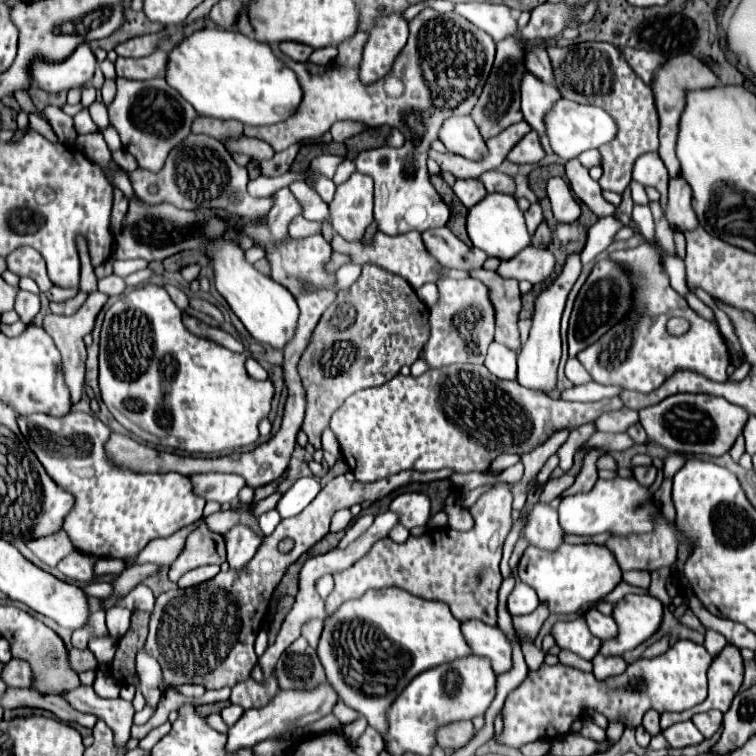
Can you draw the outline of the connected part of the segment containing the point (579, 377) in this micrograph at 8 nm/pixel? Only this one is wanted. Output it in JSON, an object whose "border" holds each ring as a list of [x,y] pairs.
{"border":[[[569,358],[565,364],[565,374],[573,384],[585,384],[591,380],[591,376],[585,372],[585,368],[581,366],[581,362],[577,358]]]}

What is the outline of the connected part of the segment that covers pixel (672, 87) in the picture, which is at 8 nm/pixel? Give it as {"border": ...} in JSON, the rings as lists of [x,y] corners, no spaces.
{"border":[[[681,54],[681,56],[675,56],[675,58],[667,60],[667,64],[663,64],[663,68],[659,68],[659,72],[655,74],[653,92],[655,92],[655,106],[657,106],[657,112],[659,112],[659,124],[661,124],[661,128],[659,128],[659,142],[661,142],[659,156],[669,170],[669,178],[675,178],[675,176],[681,174],[681,164],[679,164],[677,154],[675,154],[675,144],[677,144],[679,120],[681,120],[681,112],[685,108],[687,92],[715,88],[717,84],[719,84],[719,78],[715,76],[715,72],[691,54]]]}

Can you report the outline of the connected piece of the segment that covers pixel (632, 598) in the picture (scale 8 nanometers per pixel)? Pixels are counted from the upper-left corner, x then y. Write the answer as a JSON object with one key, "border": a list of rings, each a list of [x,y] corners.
{"border":[[[629,594],[613,608],[613,618],[619,626],[617,640],[603,642],[601,656],[621,656],[649,640],[663,622],[663,604],[655,596]]]}

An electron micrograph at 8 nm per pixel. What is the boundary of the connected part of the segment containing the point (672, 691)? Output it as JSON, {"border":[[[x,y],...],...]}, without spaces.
{"border":[[[677,640],[665,654],[649,658],[649,660],[641,658],[641,660],[633,662],[623,674],[613,676],[605,682],[595,680],[593,674],[569,668],[569,666],[563,666],[563,664],[557,664],[557,666],[543,664],[537,672],[529,672],[525,682],[507,696],[505,706],[501,710],[503,720],[505,720],[505,728],[503,728],[503,732],[495,734],[495,740],[497,740],[497,744],[519,750],[521,746],[525,746],[529,742],[535,742],[535,740],[541,740],[541,738],[549,740],[549,738],[563,736],[563,734],[569,732],[571,724],[577,718],[583,716],[585,708],[595,708],[597,712],[605,714],[609,720],[615,720],[619,716],[623,716],[625,724],[633,726],[633,728],[641,724],[643,714],[651,708],[655,708],[657,712],[683,712],[683,710],[689,710],[689,708],[701,704],[707,698],[707,668],[709,668],[711,660],[713,658],[707,654],[707,650],[703,646],[699,646],[691,640]]]}

